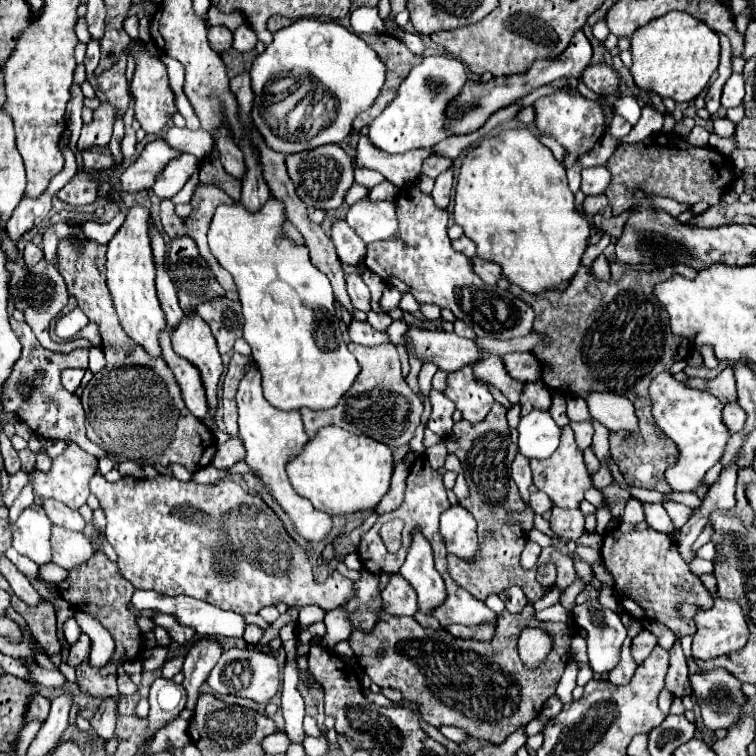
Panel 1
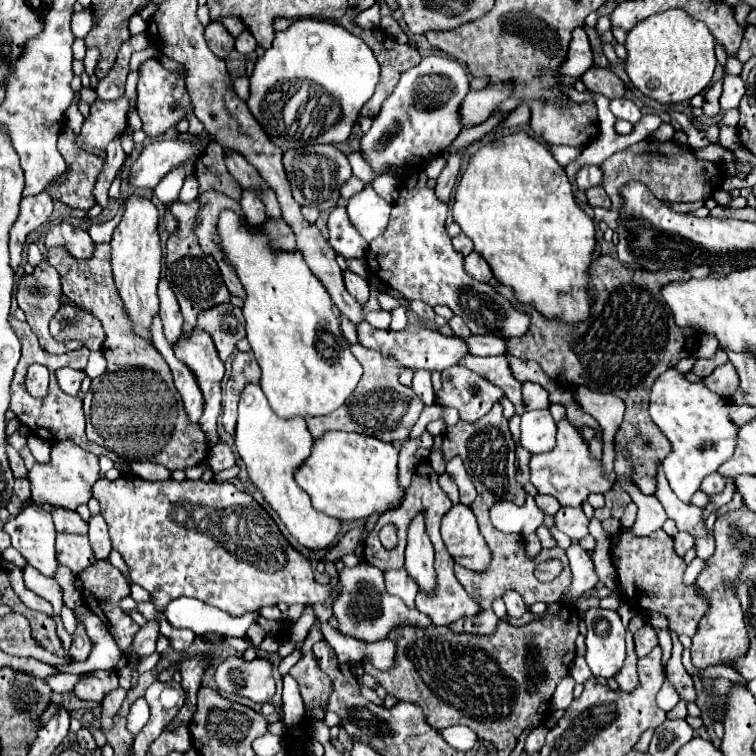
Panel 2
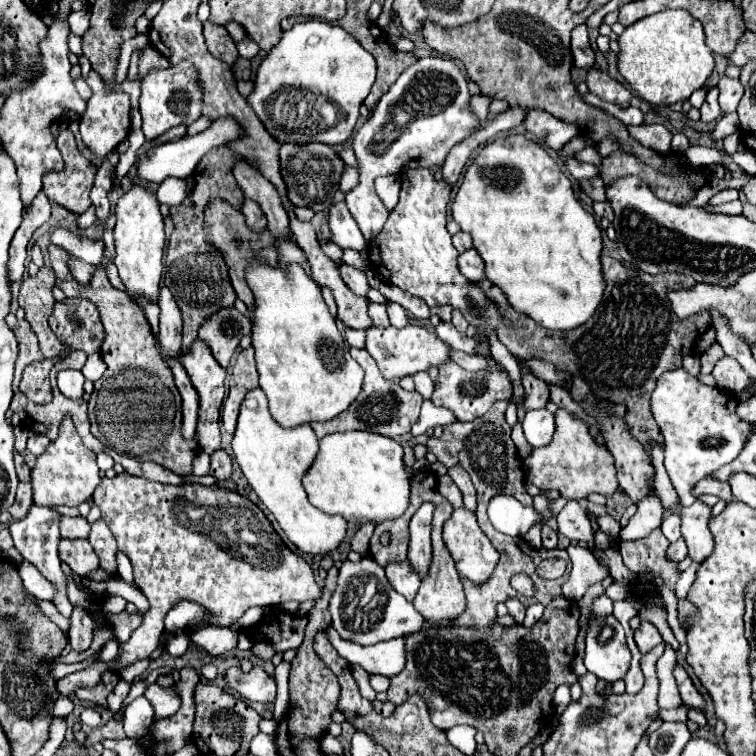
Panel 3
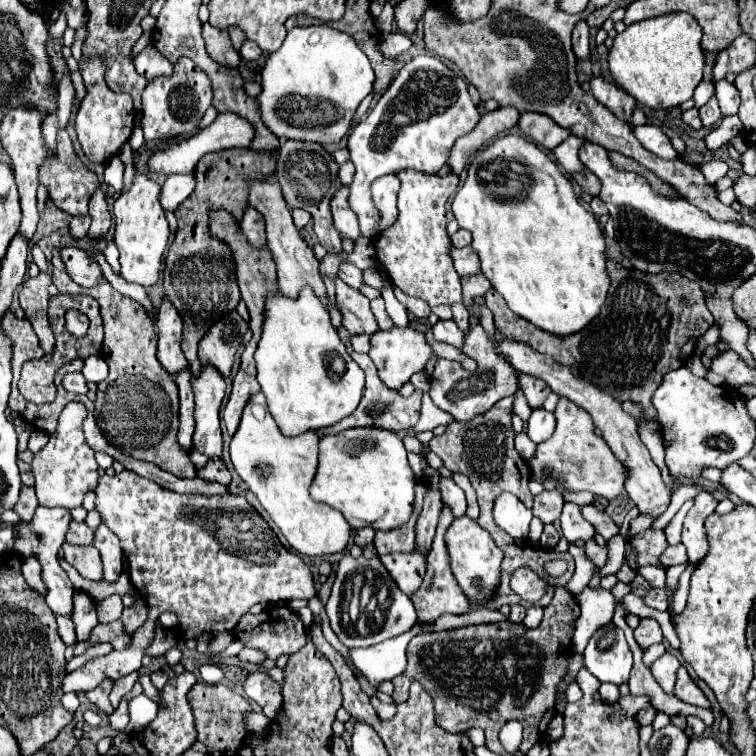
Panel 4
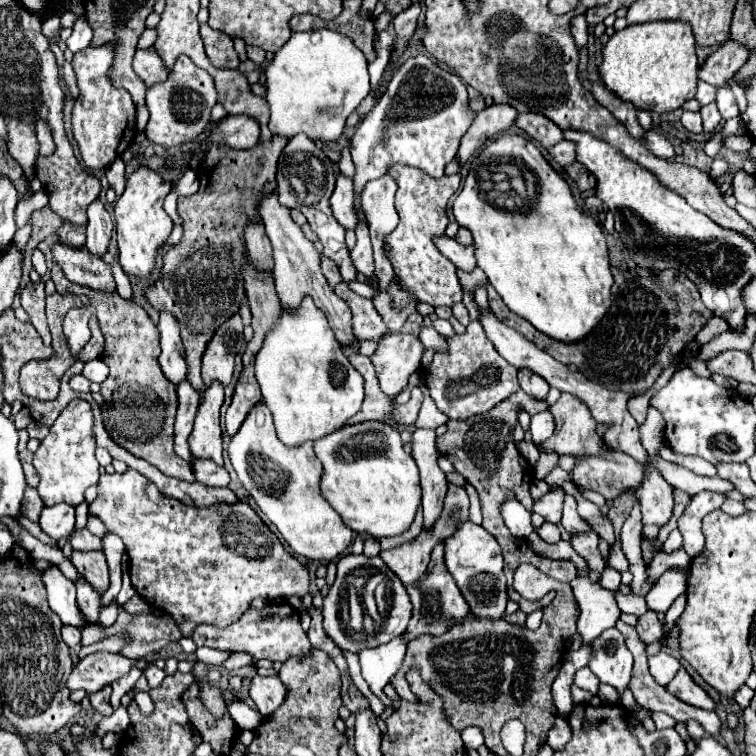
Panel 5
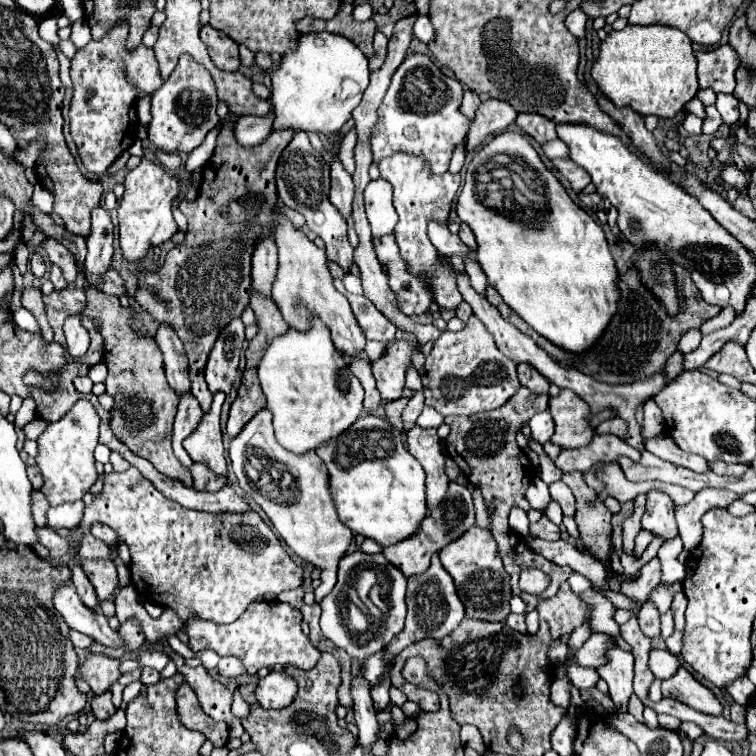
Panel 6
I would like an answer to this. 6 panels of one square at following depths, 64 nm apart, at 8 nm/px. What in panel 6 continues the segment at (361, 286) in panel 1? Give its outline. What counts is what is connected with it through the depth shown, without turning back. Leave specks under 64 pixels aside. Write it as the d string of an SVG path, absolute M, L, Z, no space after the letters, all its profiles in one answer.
M296 132L292 142L284 148L284 152L278 160L278 168L276 168L276 186L278 186L280 202L286 204L288 208L300 212L306 218L306 226L324 240L328 260L338 262L348 272L352 266L354 248L348 242L346 220L340 216L340 212L336 212L336 206L332 206L332 202L328 200L330 164L324 154L316 152L310 146L306 132Z

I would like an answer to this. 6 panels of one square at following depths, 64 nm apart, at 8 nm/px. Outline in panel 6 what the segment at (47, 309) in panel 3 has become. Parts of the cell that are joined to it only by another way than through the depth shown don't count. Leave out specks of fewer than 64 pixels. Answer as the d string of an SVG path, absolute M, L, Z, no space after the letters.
M34 286L26 288L24 294L22 294L22 306L36 316L36 320L38 320L38 324L42 328L42 338L44 340L52 340L52 328L50 328L50 324L46 320L46 314L44 314L44 304L42 304L40 288L34 288Z

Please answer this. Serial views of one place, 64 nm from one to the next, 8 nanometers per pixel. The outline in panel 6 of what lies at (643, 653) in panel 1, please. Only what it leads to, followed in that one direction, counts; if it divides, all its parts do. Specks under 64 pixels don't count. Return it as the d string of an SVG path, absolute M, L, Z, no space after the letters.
M650 600L638 612L638 622L640 622L640 628L644 630L644 634L648 638L660 636L660 612L658 612L658 608Z

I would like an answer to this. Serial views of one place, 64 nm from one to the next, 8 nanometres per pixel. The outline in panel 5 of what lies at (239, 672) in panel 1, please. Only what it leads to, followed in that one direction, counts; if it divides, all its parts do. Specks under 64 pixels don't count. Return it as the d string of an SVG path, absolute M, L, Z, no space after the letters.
M254 676L250 698L258 706L258 710L268 716L286 700L286 686L278 676L268 676L268 678Z

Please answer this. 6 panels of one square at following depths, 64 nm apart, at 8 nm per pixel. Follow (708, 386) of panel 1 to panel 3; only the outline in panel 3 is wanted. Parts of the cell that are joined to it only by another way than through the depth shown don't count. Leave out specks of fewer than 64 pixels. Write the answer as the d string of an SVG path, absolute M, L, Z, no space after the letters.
M724 356L716 362L714 370L712 370L716 382L718 382L718 388L722 390L728 390L728 392L742 392L750 380L748 380L748 374L744 372L744 368L740 368L740 364L736 360L732 360L732 356Z

